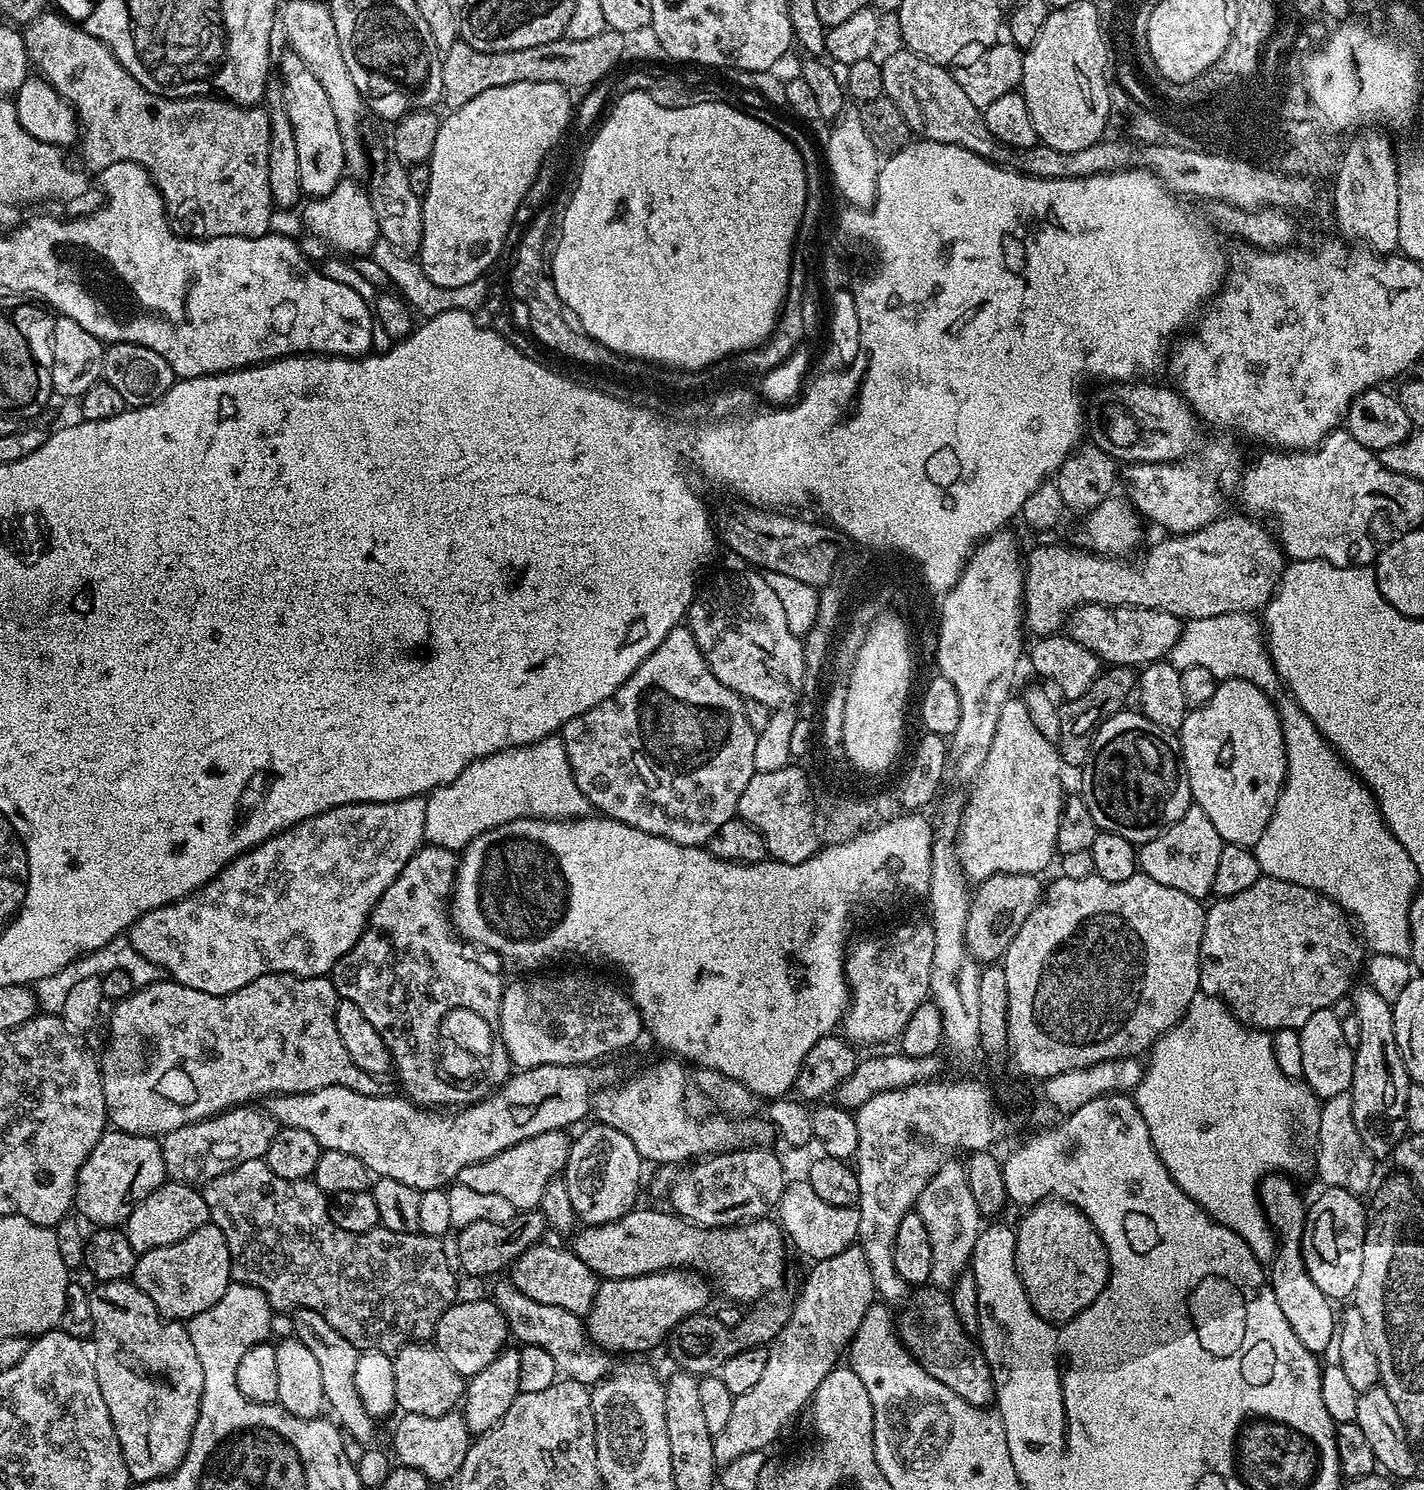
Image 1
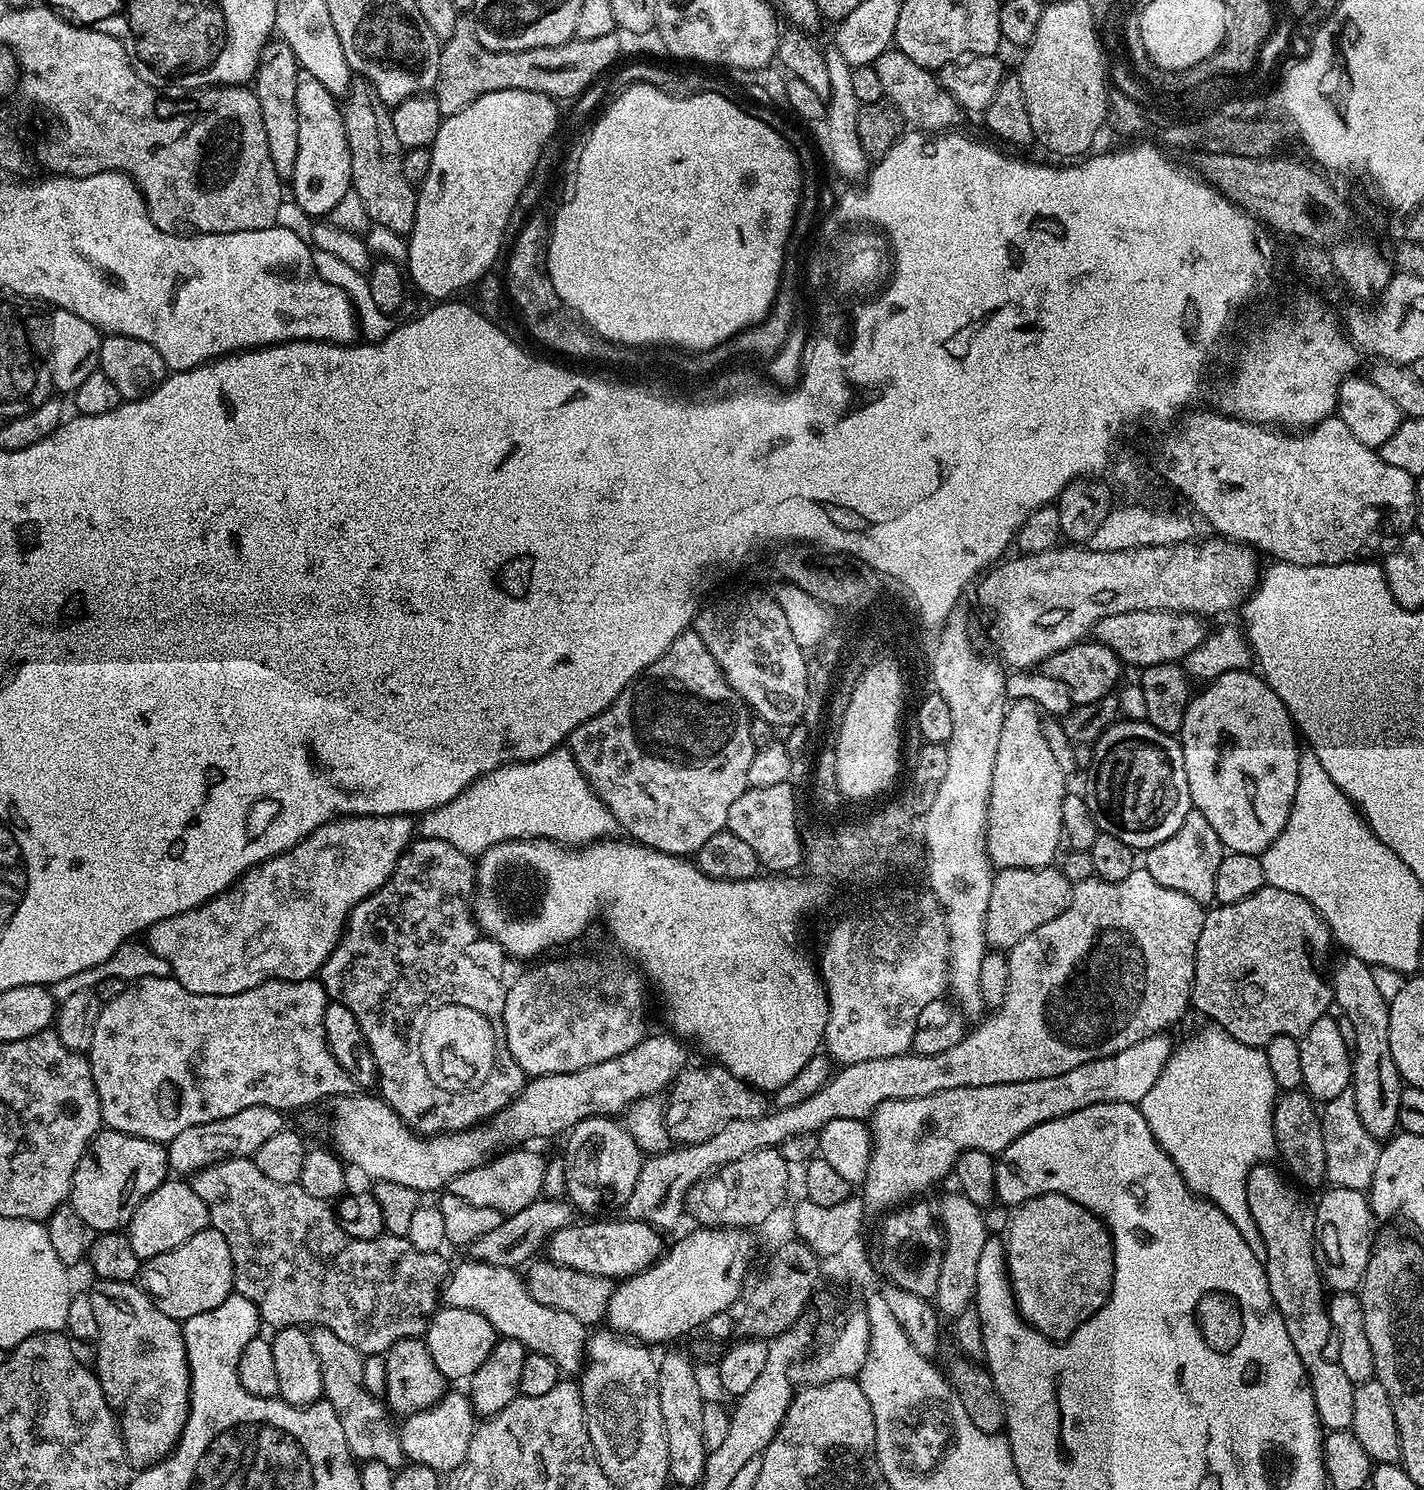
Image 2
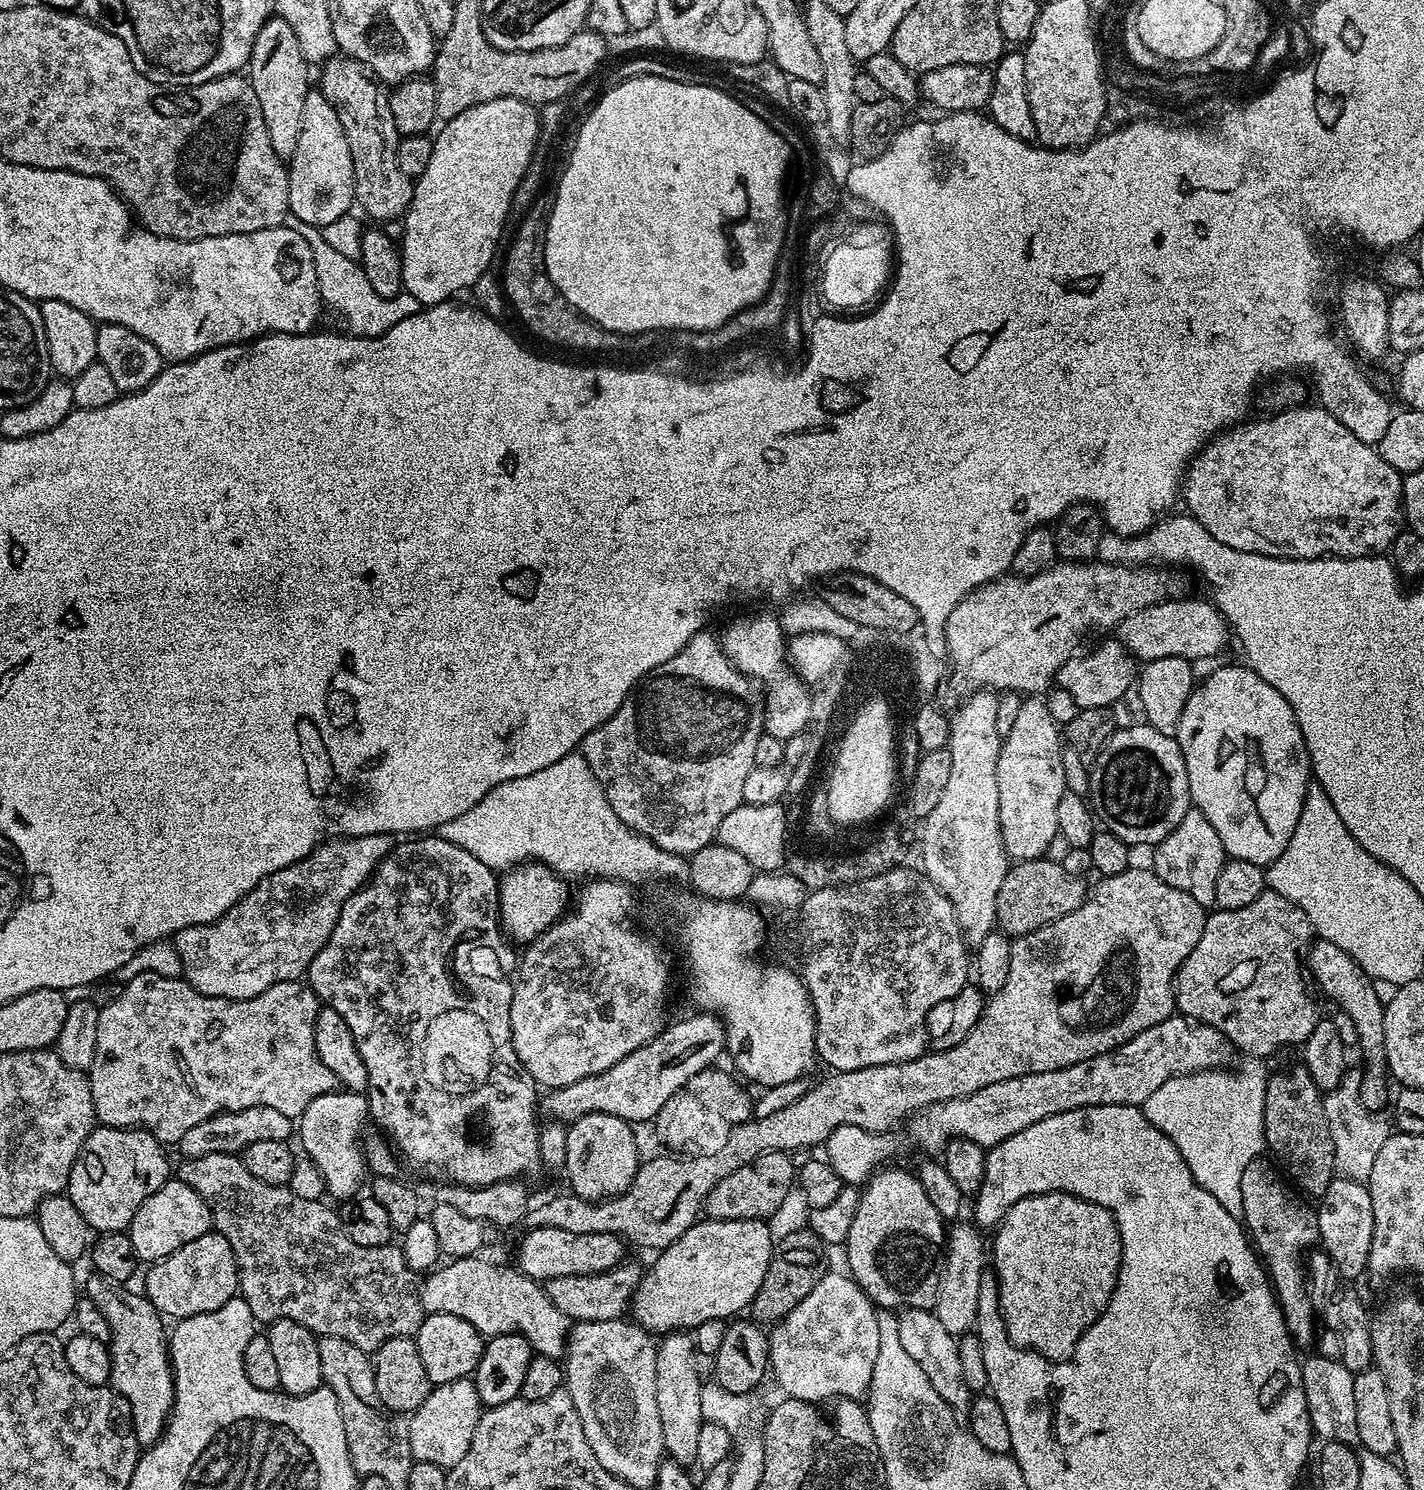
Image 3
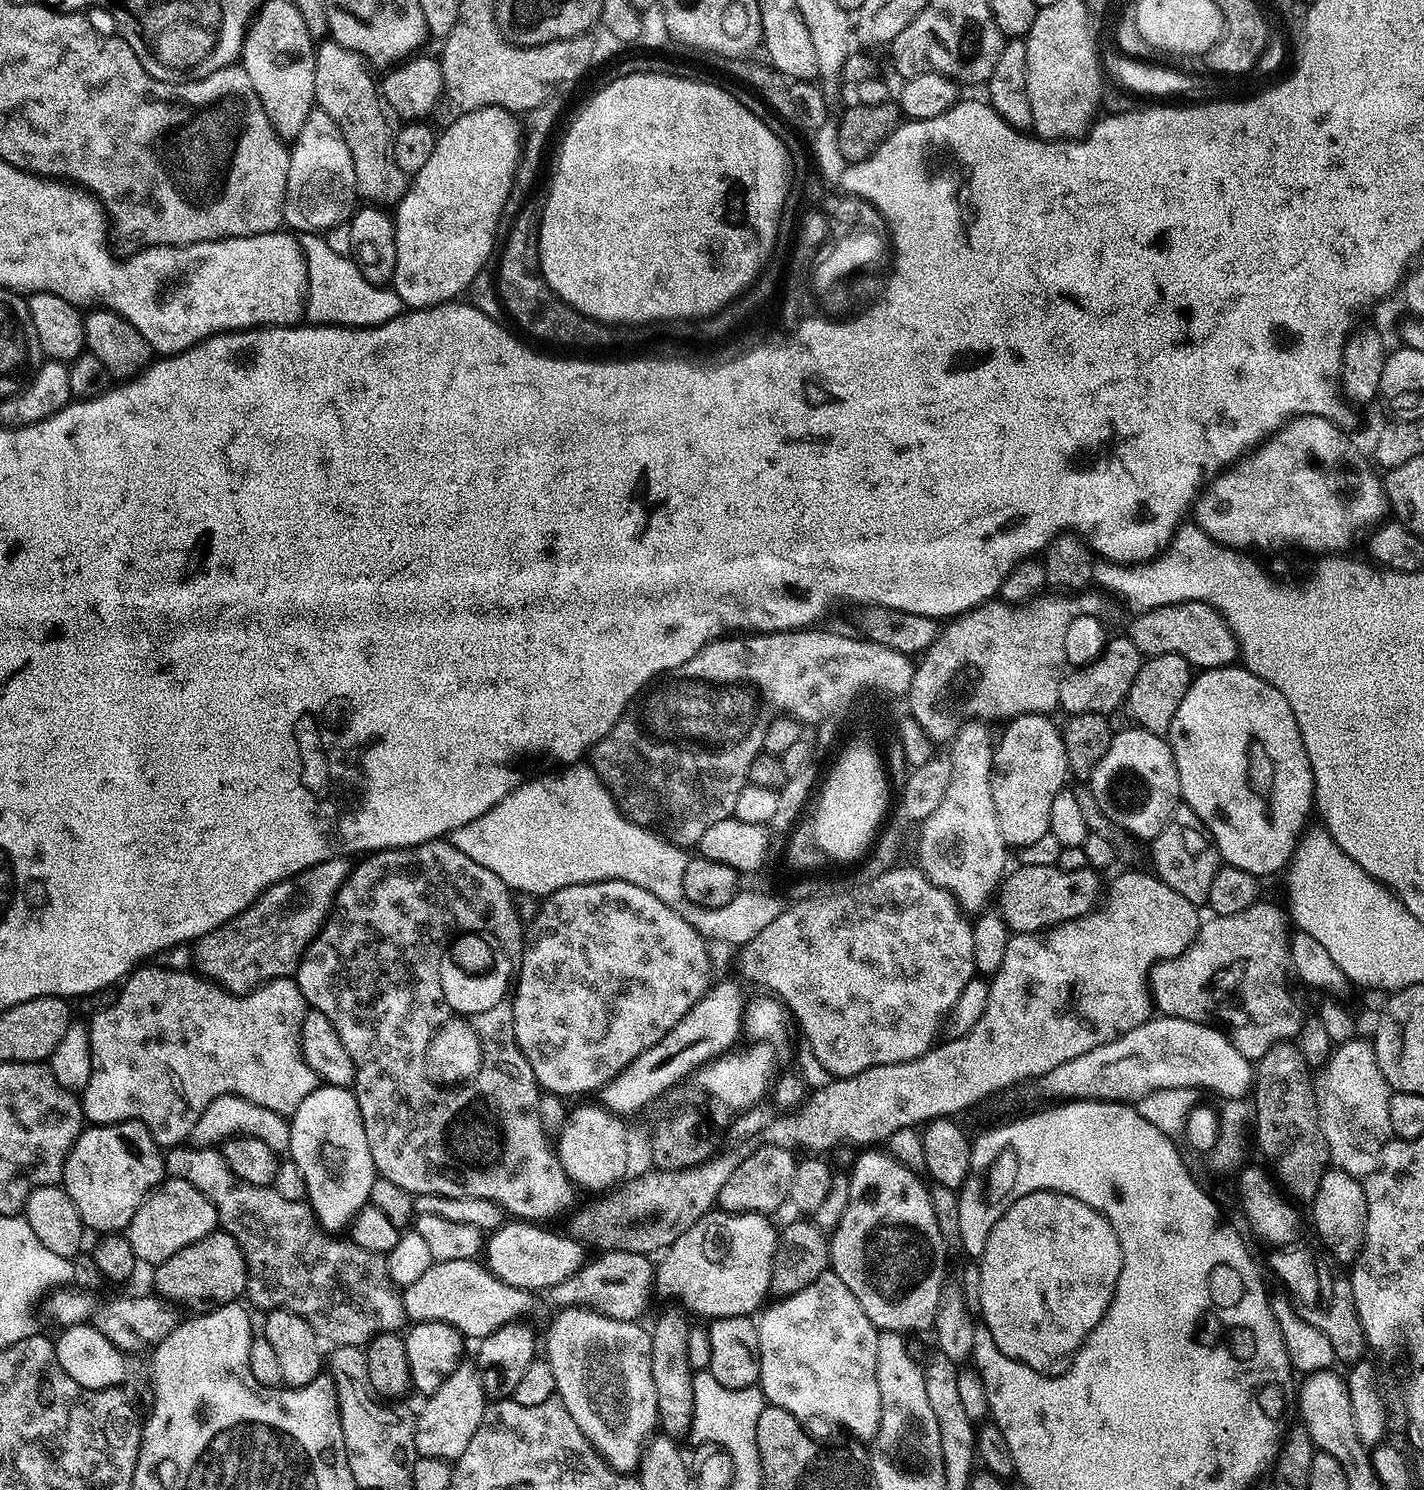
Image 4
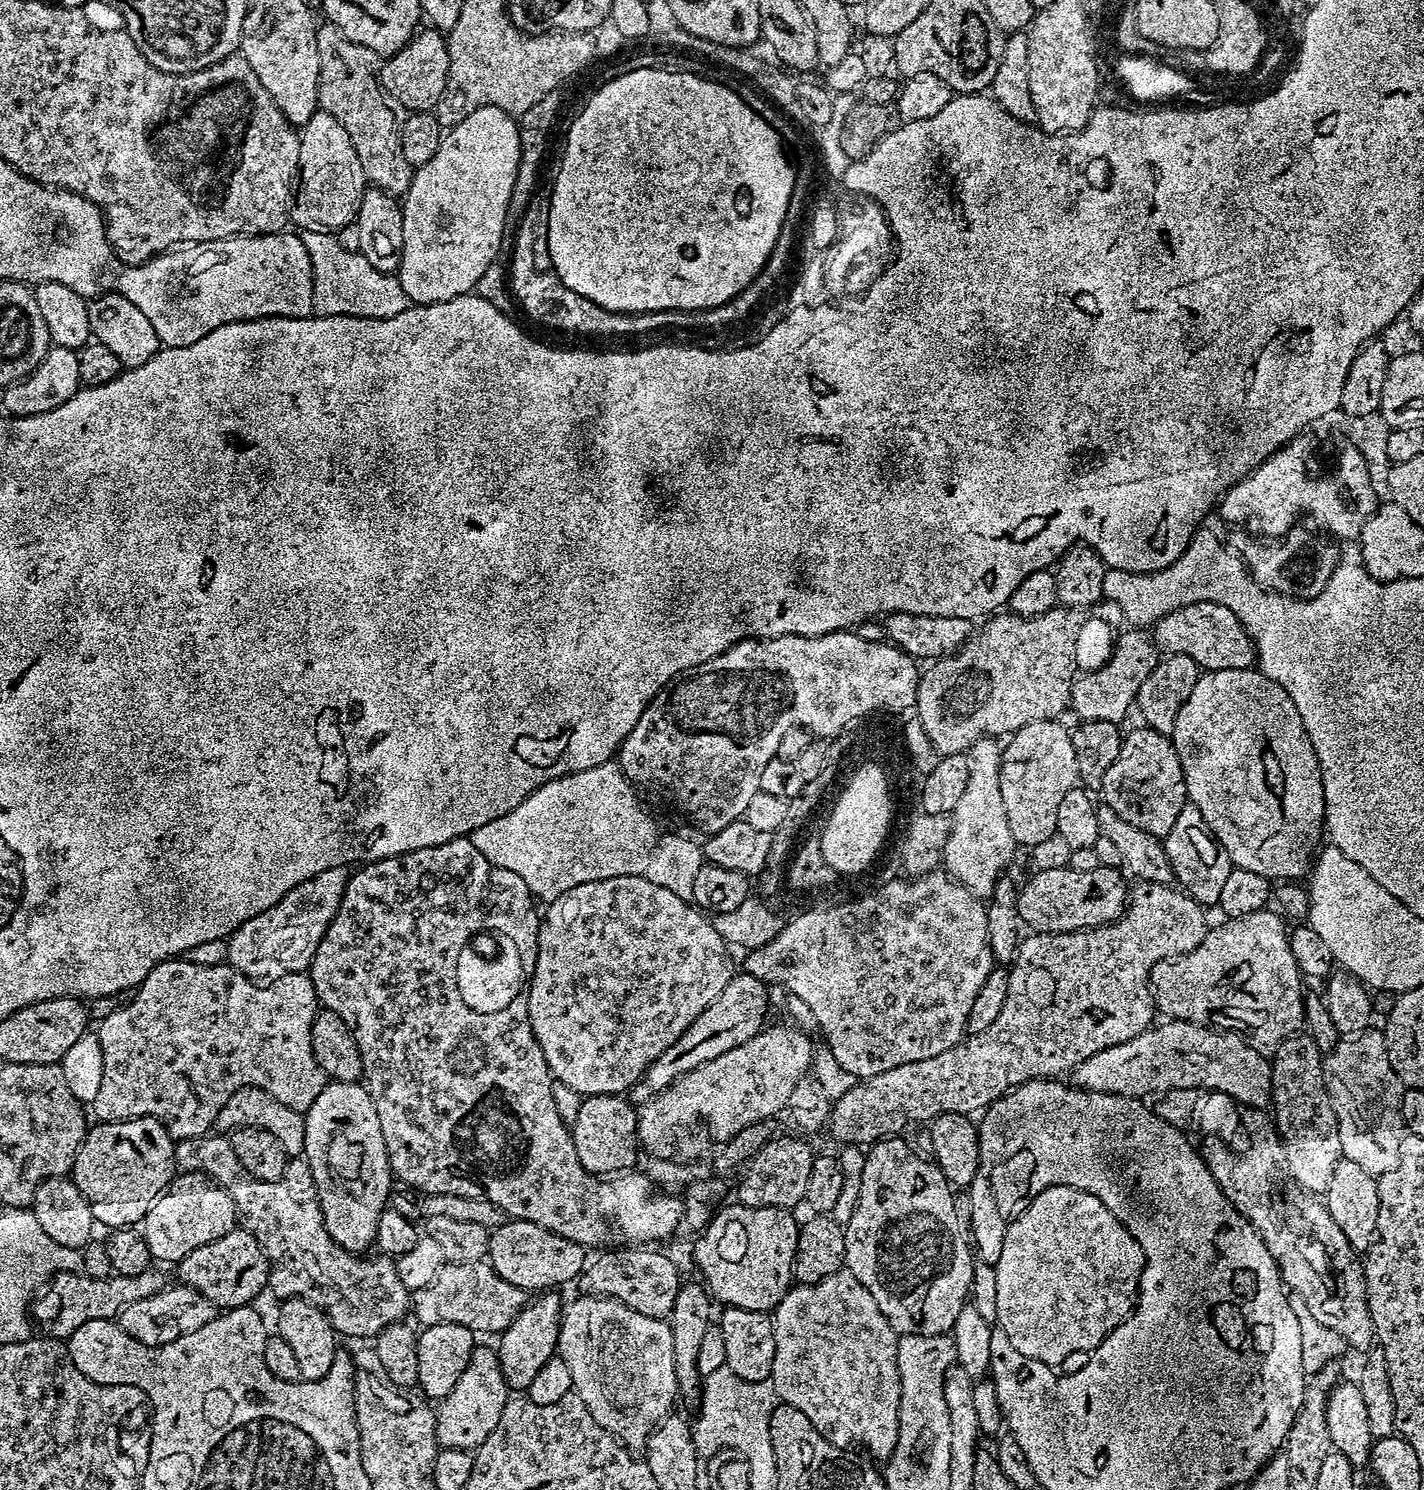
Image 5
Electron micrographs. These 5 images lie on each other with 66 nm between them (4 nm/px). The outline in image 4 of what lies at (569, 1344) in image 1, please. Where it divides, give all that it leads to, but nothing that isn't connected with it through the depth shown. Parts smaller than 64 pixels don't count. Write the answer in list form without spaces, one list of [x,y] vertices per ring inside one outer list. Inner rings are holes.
[[[442,1260],[433,1262],[430,1270],[418,1278],[418,1282],[407,1285],[403,1289],[404,1313],[407,1319],[412,1322],[425,1320],[426,1322],[442,1322],[453,1324],[461,1336],[465,1338],[483,1338],[494,1334],[502,1326],[519,1321],[532,1308],[533,1293],[526,1288],[512,1286],[499,1280],[494,1273],[488,1271],[483,1263],[476,1260]]]

